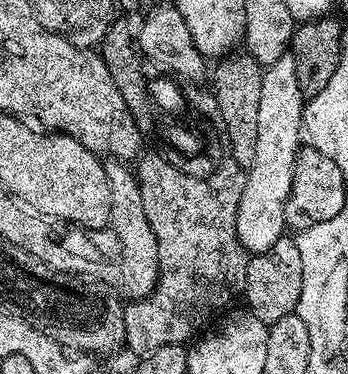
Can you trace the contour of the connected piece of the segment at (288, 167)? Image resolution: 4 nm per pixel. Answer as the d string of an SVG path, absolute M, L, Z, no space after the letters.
M291 54L277 58L277 62L266 65L261 82L261 107L257 109L257 151L253 154L251 167L246 169L245 191L241 194L241 206L237 206L237 238L248 253L264 252L285 235L285 202L293 186L293 166L301 141L305 136L303 127L303 106L305 97L298 85L295 57Z

